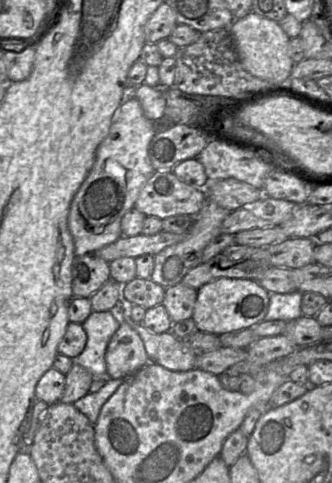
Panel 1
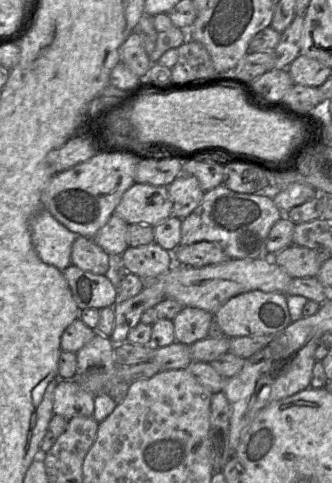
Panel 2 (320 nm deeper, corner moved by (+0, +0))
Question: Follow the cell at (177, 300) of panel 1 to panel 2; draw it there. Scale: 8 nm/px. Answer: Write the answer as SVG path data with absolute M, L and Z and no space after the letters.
M184 307L174 318L175 342L191 345L208 337L214 314L200 308Z

